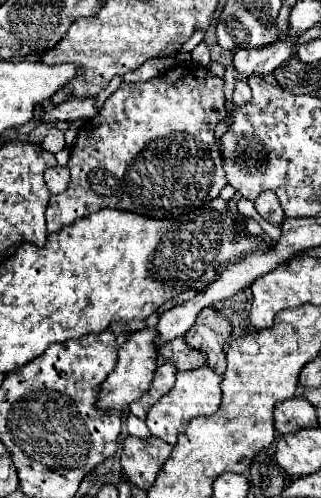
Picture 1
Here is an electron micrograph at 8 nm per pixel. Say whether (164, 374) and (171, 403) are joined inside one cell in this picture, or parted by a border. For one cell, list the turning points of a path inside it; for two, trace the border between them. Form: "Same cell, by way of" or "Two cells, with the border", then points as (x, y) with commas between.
Two cells, with the border (145, 421), (150, 408), (153, 408), (154, 404), (157, 404), (158, 400), (174, 387), (177, 371)

